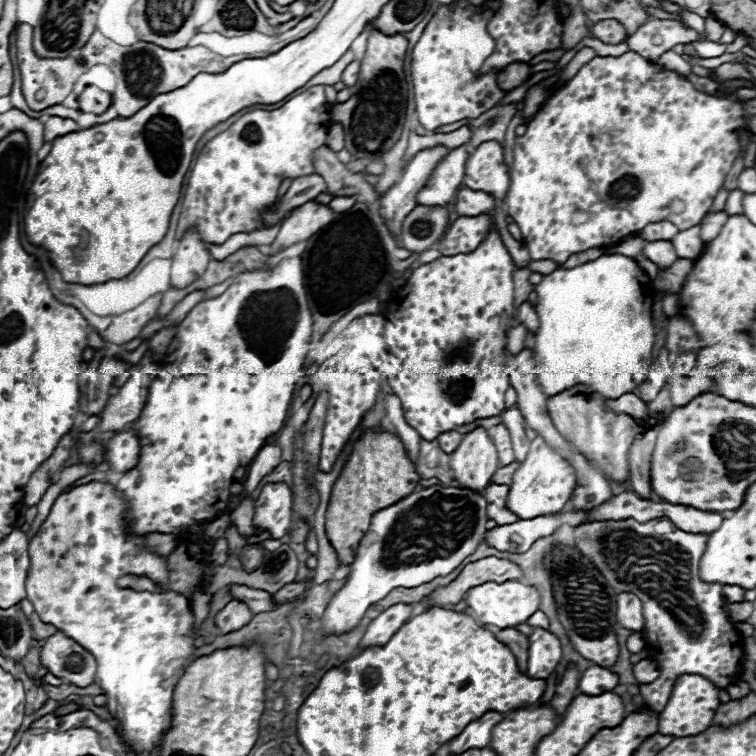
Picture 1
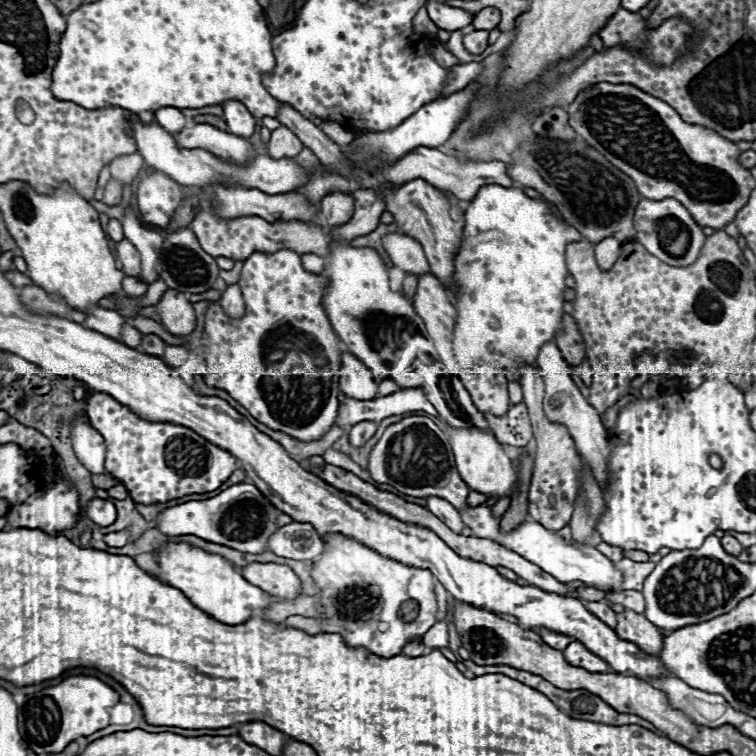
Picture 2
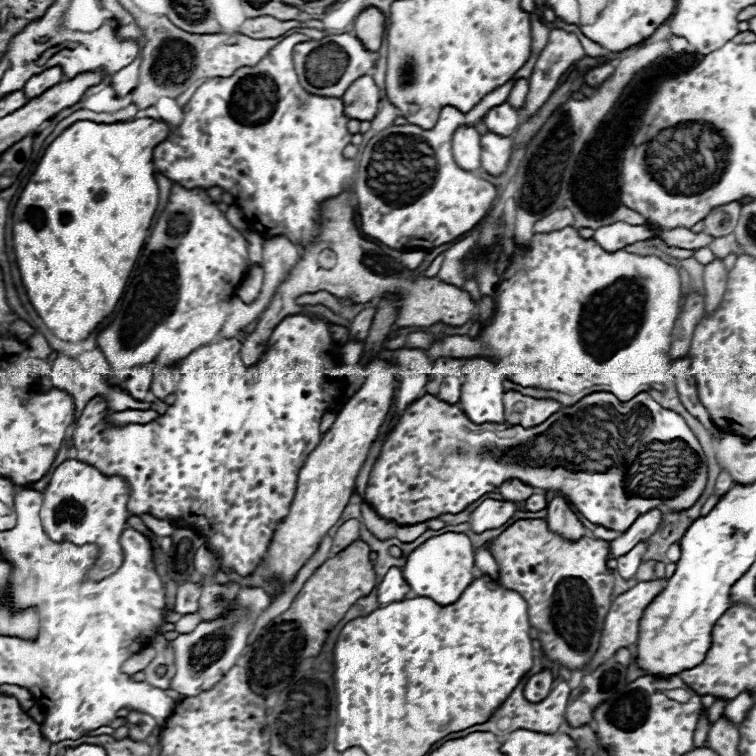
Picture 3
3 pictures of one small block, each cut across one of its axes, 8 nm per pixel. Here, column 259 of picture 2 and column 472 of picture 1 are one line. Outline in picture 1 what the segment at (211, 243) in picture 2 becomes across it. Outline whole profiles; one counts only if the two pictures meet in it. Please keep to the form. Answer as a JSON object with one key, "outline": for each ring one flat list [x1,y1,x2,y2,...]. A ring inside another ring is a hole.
{"outline":[[480,214,472,218,458,218,446,232,444,240,436,244,436,248,444,256,468,254,486,240,490,228,492,228,492,218,488,214]]}

